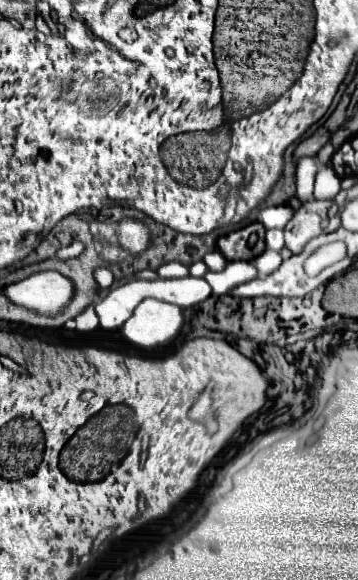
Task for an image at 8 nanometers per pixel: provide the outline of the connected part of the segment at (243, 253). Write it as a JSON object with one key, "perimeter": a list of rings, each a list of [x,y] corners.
{"perimeter":[[[259,222],[249,224],[227,236],[221,236],[217,246],[227,260],[253,260],[265,250],[265,228]]]}

